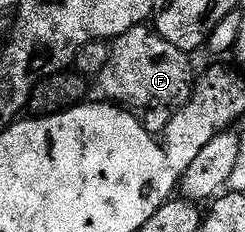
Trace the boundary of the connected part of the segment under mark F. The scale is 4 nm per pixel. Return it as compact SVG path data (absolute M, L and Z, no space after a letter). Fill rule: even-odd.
M152 26L133 27L127 33L112 40L109 60L99 76L101 87L105 90L104 98L130 112L140 113L144 116L144 125L150 133L164 132L174 115L193 96L195 74L193 75L193 67L189 64L189 59L190 56L186 52L175 49L175 45L171 45L163 36L157 34Z

